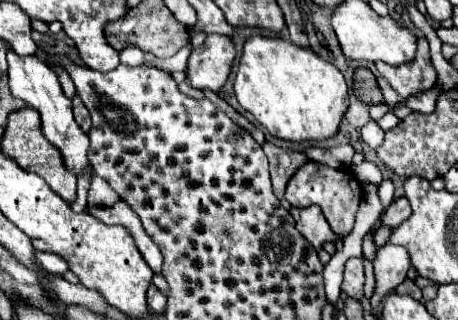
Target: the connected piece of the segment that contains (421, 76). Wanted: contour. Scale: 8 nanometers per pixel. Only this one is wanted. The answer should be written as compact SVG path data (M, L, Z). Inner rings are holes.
M418 38L418 50L414 62L402 66L388 66L384 62L376 62L376 68L404 100L424 90L430 90L438 78L430 60L430 48L426 38Z

